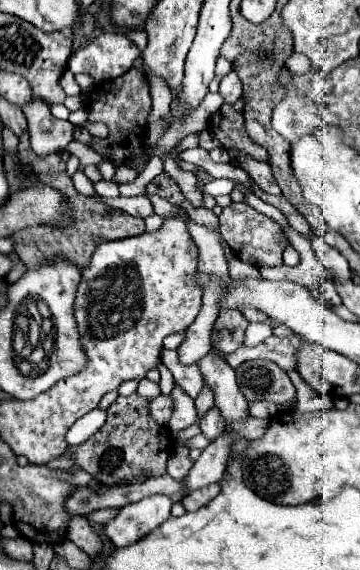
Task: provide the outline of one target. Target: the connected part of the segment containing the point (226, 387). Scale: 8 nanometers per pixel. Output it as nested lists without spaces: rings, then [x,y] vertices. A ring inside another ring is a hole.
[[[213,354],[203,356],[197,366],[201,368],[205,382],[215,390],[215,406],[221,410],[225,422],[245,420],[249,416],[249,406],[243,394],[239,394],[235,370],[223,358],[215,358]]]

